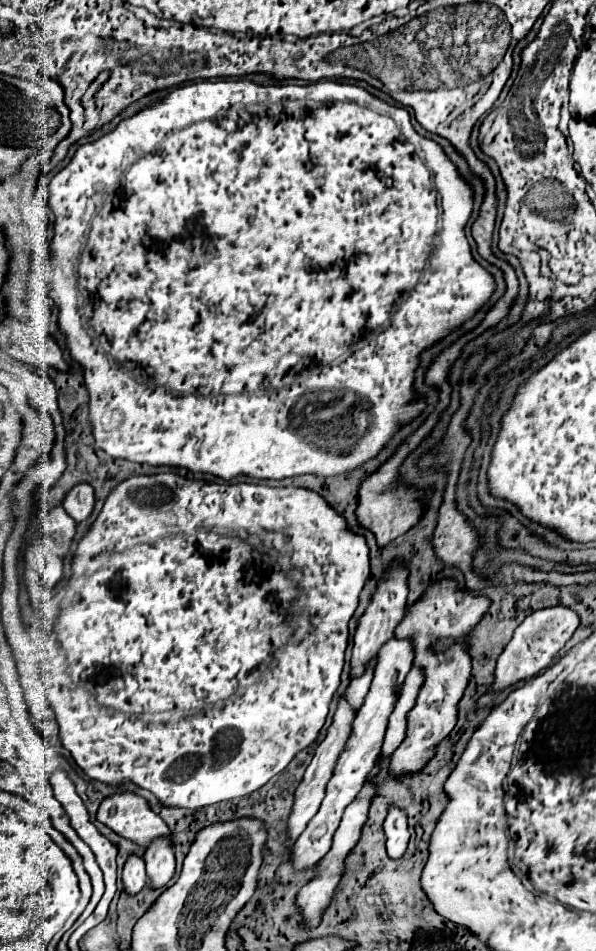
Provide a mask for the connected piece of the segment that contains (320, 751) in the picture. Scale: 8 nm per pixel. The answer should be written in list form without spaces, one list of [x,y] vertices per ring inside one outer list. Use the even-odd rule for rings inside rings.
[[[340,696],[338,700],[338,708],[336,708],[336,714],[334,714],[334,722],[330,724],[328,728],[328,734],[326,738],[320,742],[320,746],[316,748],[316,754],[310,762],[310,766],[306,768],[306,774],[304,774],[304,780],[300,782],[300,786],[296,788],[296,802],[294,802],[294,808],[292,808],[292,814],[290,814],[290,820],[288,820],[288,832],[290,832],[290,846],[292,846],[292,840],[296,840],[300,834],[302,834],[302,828],[306,828],[306,824],[312,820],[312,816],[318,812],[320,808],[320,802],[326,794],[326,784],[330,780],[330,776],[334,774],[334,768],[336,768],[336,762],[340,758],[340,754],[344,752],[346,748],[346,742],[352,734],[352,722],[354,722],[356,714],[352,710],[352,706],[348,704],[348,700],[344,696]]]

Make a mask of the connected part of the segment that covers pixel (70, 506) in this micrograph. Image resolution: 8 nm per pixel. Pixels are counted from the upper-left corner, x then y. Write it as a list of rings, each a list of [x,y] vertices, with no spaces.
[[[88,484],[76,486],[66,498],[64,498],[64,510],[80,524],[90,518],[94,510],[94,490]]]

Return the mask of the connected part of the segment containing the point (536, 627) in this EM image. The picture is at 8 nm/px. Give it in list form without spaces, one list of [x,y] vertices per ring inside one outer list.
[[[554,606],[554,608],[544,608],[544,610],[534,610],[514,632],[512,640],[506,644],[504,652],[496,660],[496,670],[494,670],[494,680],[490,688],[476,700],[476,708],[486,708],[492,706],[494,700],[500,696],[502,690],[516,686],[518,682],[524,682],[544,668],[548,668],[554,660],[554,656],[564,648],[564,644],[570,640],[574,630],[578,628],[580,618],[574,610],[566,606]]]

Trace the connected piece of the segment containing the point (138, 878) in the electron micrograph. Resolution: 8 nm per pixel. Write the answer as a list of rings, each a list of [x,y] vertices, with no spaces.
[[[130,854],[124,862],[124,870],[122,870],[122,882],[128,894],[136,894],[144,888],[148,876],[146,876],[146,868],[144,868],[144,860],[138,854]]]

